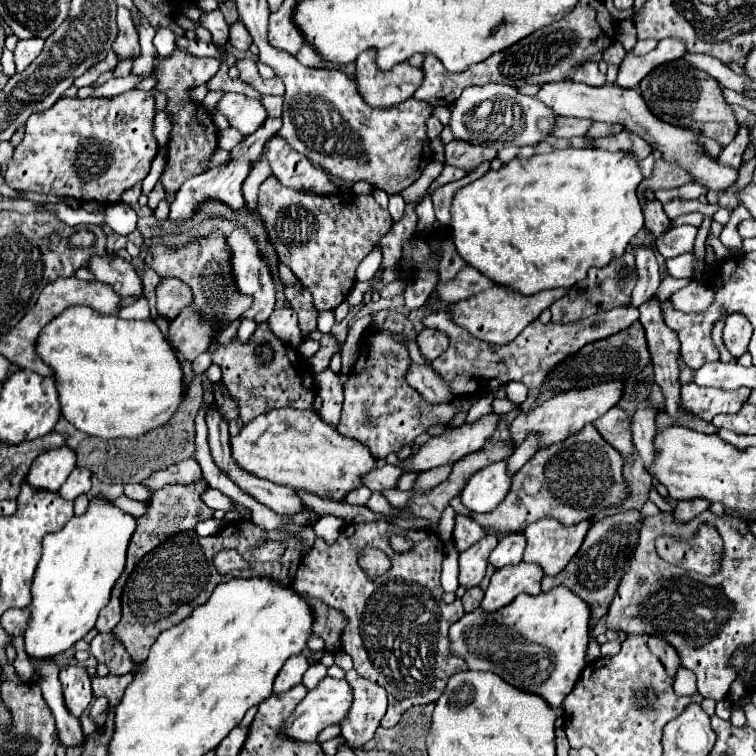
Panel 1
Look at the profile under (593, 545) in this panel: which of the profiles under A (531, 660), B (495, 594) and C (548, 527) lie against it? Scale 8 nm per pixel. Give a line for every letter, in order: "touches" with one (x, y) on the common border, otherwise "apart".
A: touches (578, 596)
B: touches (540, 584)
C: touches (573, 556)

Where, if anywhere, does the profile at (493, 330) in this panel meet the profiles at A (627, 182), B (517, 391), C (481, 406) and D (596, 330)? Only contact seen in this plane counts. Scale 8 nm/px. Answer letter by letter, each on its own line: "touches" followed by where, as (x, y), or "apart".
A: touches (535, 292)
B: apart
C: apart
D: touches (486, 340)

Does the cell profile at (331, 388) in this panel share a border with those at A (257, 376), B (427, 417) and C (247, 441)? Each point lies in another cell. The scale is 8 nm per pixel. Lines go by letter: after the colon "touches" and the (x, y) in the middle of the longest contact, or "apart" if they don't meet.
A: touches (314, 384)
B: touches (341, 407)
C: touches (324, 421)

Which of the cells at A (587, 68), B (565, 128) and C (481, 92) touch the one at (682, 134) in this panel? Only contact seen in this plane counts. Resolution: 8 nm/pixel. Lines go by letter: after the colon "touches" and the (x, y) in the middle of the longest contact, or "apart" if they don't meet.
A: touches (587, 84)
B: touches (576, 116)
C: touches (546, 105)

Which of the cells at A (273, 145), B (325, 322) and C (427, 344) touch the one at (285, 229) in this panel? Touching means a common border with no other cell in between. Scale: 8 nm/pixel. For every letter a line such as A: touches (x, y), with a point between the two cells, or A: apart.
A: touches (282, 183)
B: touches (325, 309)
C: apart

